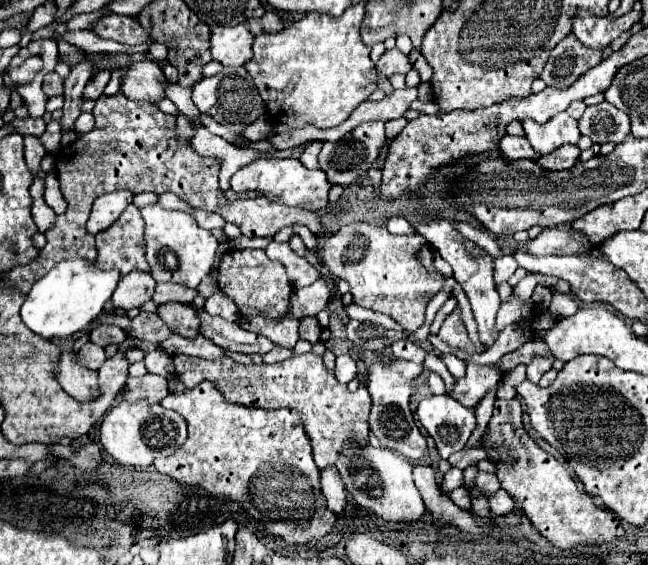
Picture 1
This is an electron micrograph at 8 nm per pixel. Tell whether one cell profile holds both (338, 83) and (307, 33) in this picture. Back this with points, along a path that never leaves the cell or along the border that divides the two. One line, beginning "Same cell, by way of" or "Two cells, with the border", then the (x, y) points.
Same cell, by way of (319, 59)

